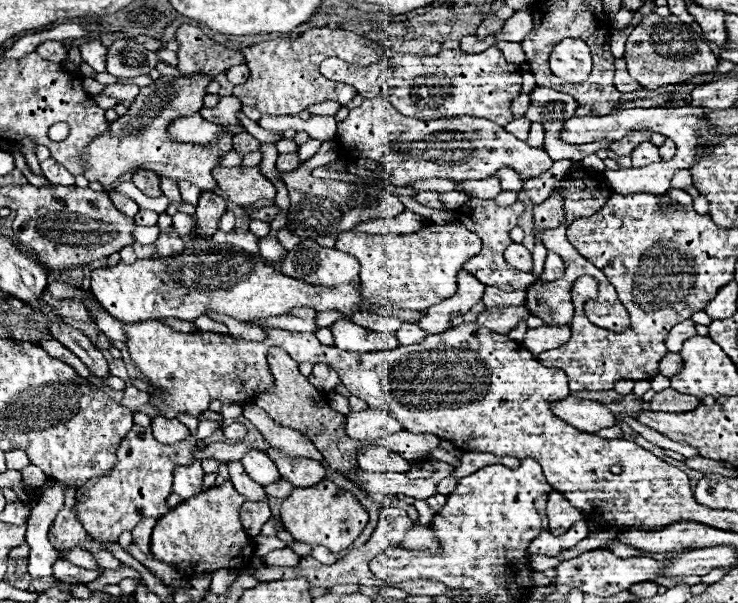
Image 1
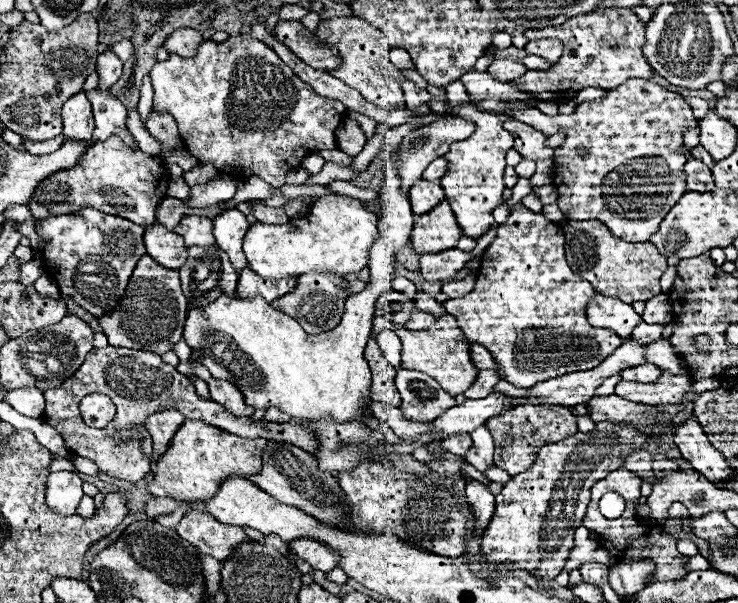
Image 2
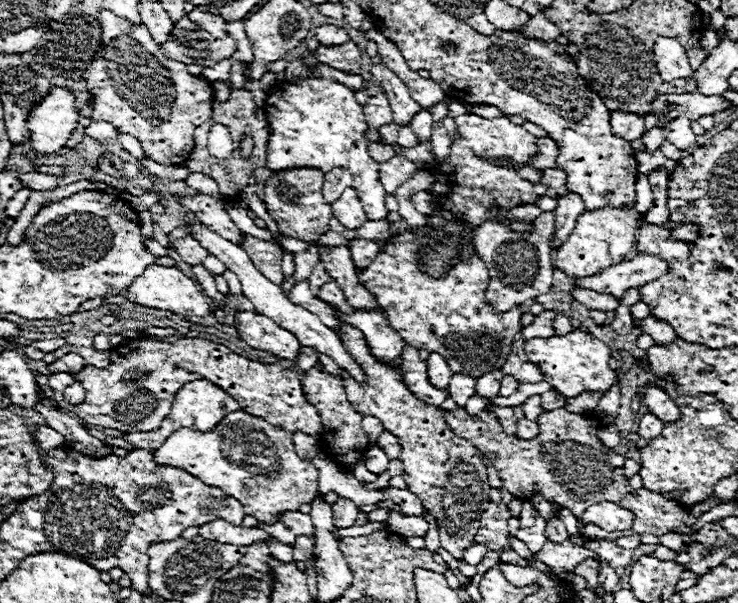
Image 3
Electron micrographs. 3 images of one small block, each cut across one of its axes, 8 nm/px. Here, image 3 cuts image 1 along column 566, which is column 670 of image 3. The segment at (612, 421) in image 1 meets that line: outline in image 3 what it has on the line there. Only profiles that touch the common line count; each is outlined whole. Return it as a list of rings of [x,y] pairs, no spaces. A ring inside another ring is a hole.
[[[648,386],[644,390],[644,404],[648,406],[648,410],[654,416],[660,416],[660,420],[664,420],[664,424],[676,422],[682,416],[676,402],[664,390],[660,390],[656,386]]]

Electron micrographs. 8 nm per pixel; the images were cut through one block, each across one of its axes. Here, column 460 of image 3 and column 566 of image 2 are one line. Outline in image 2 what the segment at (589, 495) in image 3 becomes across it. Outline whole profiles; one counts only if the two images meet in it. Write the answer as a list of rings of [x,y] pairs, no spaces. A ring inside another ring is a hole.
[[[520,406],[520,408],[512,408],[512,410],[506,410],[498,416],[492,416],[492,420],[488,420],[486,426],[494,438],[494,464],[498,468],[502,468],[504,472],[508,472],[510,476],[516,476],[516,474],[532,468],[540,446],[554,444],[556,440],[564,440],[564,438],[578,432],[576,416],[564,406]]]

